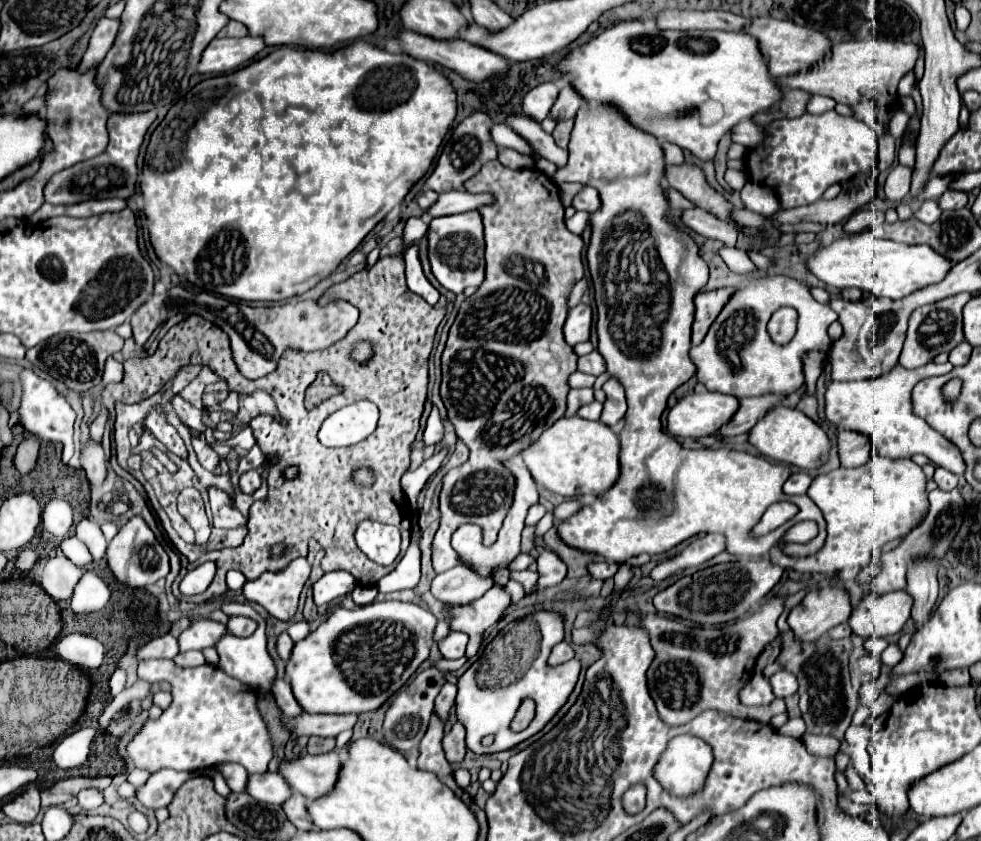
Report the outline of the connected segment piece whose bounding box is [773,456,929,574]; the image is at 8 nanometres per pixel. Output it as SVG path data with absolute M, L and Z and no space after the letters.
M873 456L859 468L837 468L819 474L813 478L807 494L821 508L829 534L825 546L813 556L789 558L779 554L773 558L781 568L791 568L795 572L831 574L845 568L867 568L871 564L875 572L881 572L883 546L891 540L905 538L929 512L927 476L921 466L909 458Z

